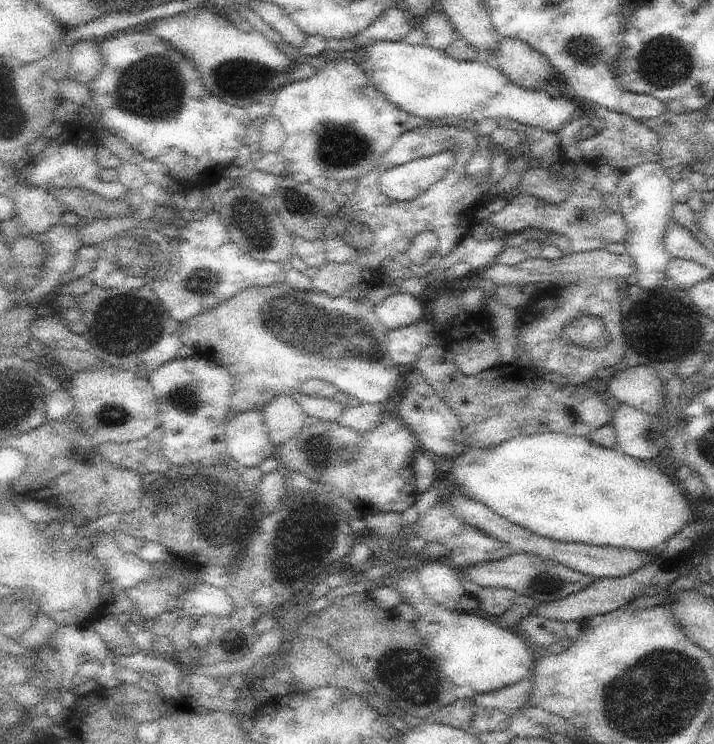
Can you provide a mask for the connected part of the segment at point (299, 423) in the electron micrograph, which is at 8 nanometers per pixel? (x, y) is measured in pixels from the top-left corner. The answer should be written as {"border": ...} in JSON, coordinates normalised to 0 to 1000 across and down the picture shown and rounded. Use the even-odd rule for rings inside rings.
{"border":[[[406,531],[384,534],[374,540],[368,555],[378,591],[387,602],[406,590],[417,589],[431,560],[413,534]]]}

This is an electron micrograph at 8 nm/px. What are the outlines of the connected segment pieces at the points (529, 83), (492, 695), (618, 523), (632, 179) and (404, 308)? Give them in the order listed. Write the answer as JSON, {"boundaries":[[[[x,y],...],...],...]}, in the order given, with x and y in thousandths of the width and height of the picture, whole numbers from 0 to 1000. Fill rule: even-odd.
{"boundaries":[[[[704,50],[693,77],[703,97],[735,120],[763,121],[773,108],[784,109],[769,78],[728,52]]],[[[742,909],[696,929],[665,933],[658,941],[665,944],[669,952],[697,953],[714,964],[734,948],[742,946],[745,926],[745,910]]],[[[754,582],[749,585],[724,583],[721,587],[713,589],[710,593],[700,595],[693,601],[681,601],[679,603],[667,601],[657,602],[653,608],[636,616],[636,626],[633,633],[626,638],[627,645],[633,645],[644,660],[648,660],[660,671],[668,672],[679,677],[688,687],[699,691],[704,698],[711,698],[758,722],[796,730],[818,730],[822,733],[859,734],[859,735],[882,735],[895,741],[909,741],[919,737],[927,728],[936,728],[938,723],[950,718],[969,696],[969,685],[966,685],[968,675],[962,671],[955,652],[947,645],[938,644],[930,634],[922,629],[919,620],[896,618],[891,614],[878,612],[868,602],[854,602],[836,598],[825,591],[824,587],[796,586],[790,582]]],[[[926,218],[902,219],[873,234],[860,261],[866,263],[868,284],[881,309],[875,325],[891,359],[887,375],[899,387],[916,390],[919,384],[929,382],[930,371],[934,374],[934,355],[940,348],[937,339],[931,335],[930,319],[936,301],[943,296],[943,280],[947,273],[943,265],[943,242],[936,238],[933,226]]],[[[571,392],[552,394],[528,409],[525,417],[529,430],[542,444],[559,442],[585,433],[594,427],[594,411],[588,399]]]]}

